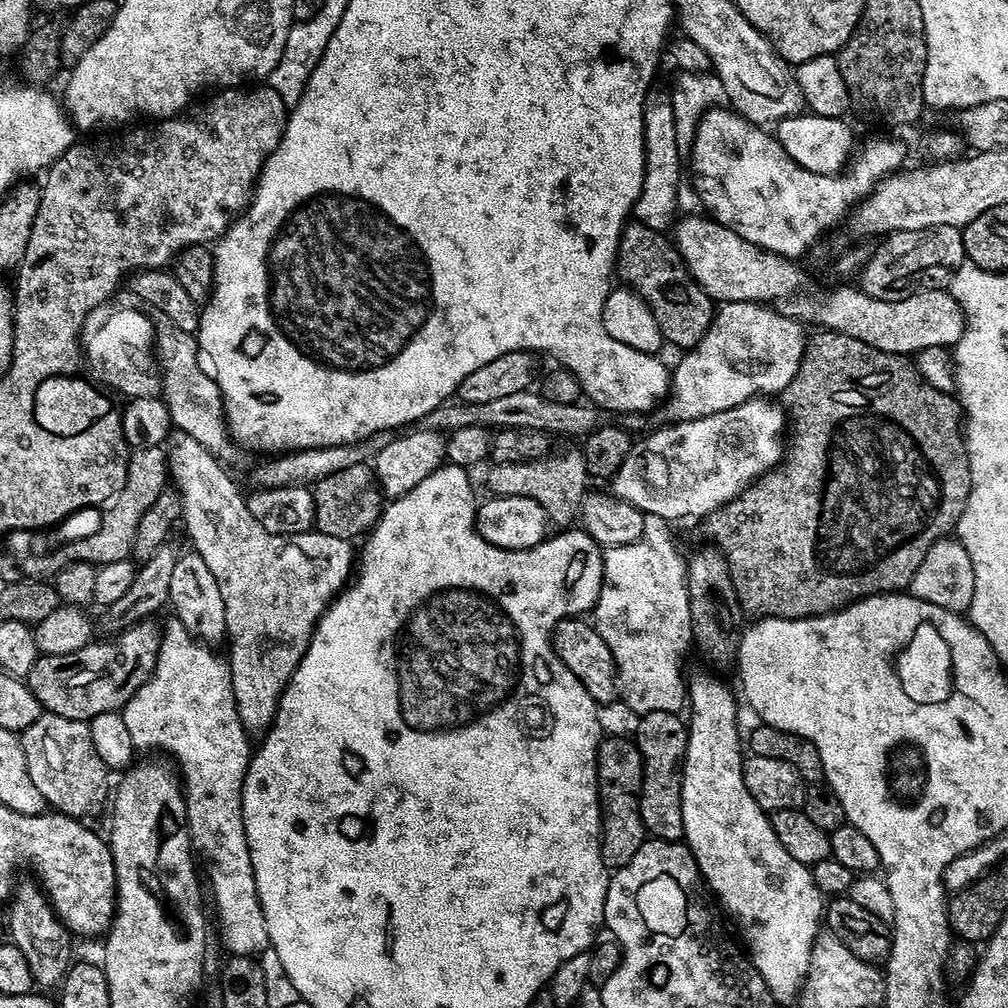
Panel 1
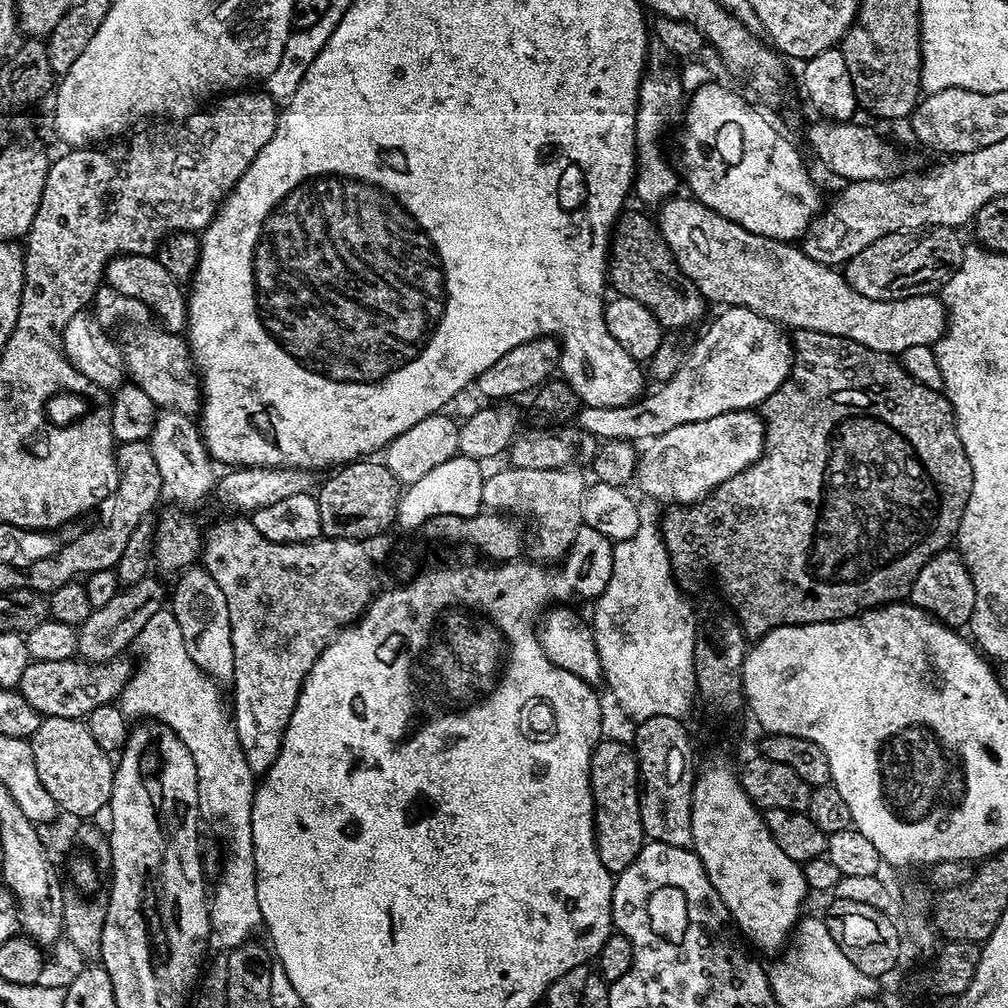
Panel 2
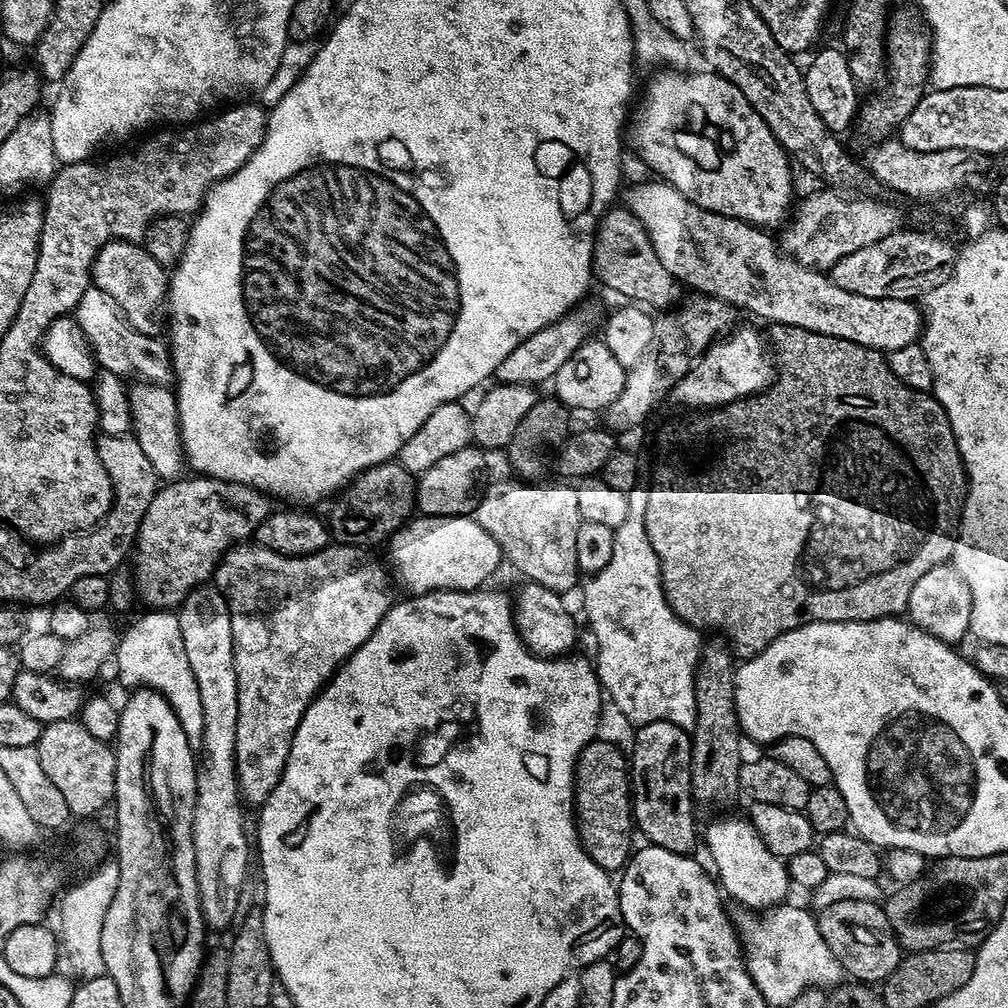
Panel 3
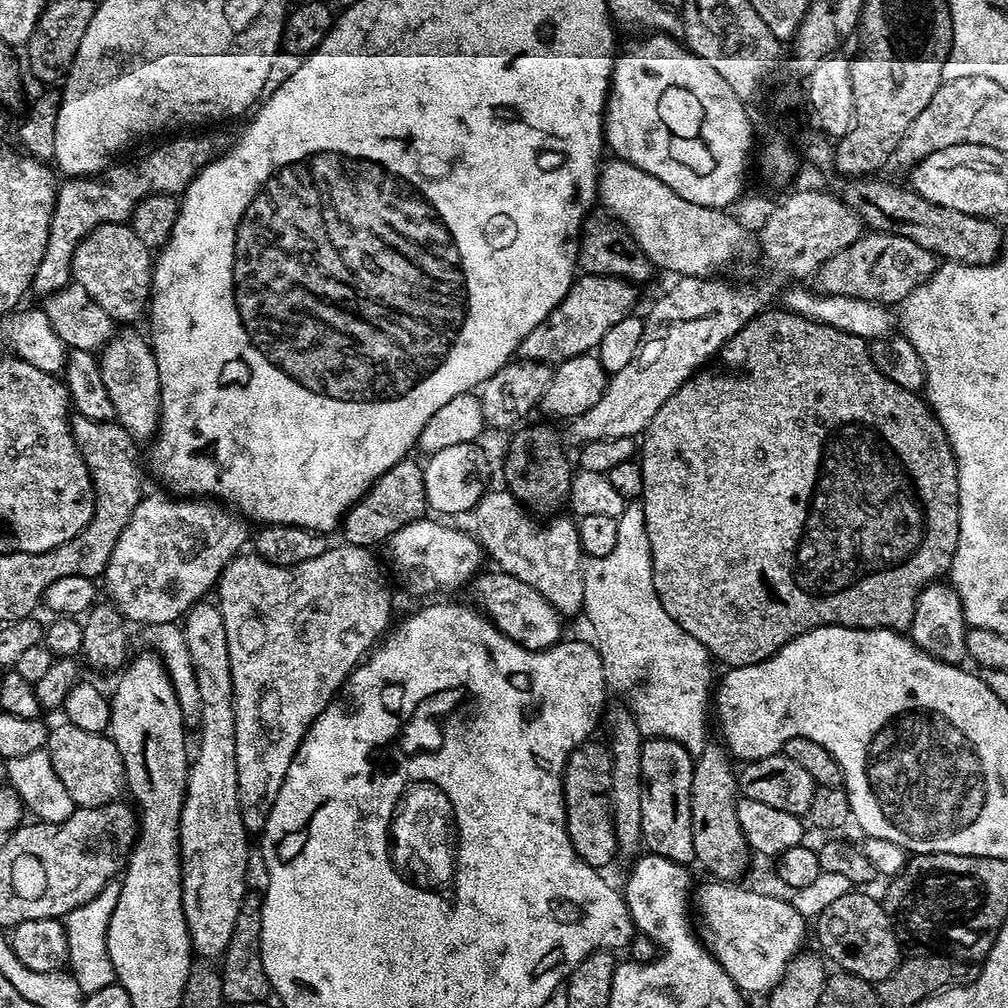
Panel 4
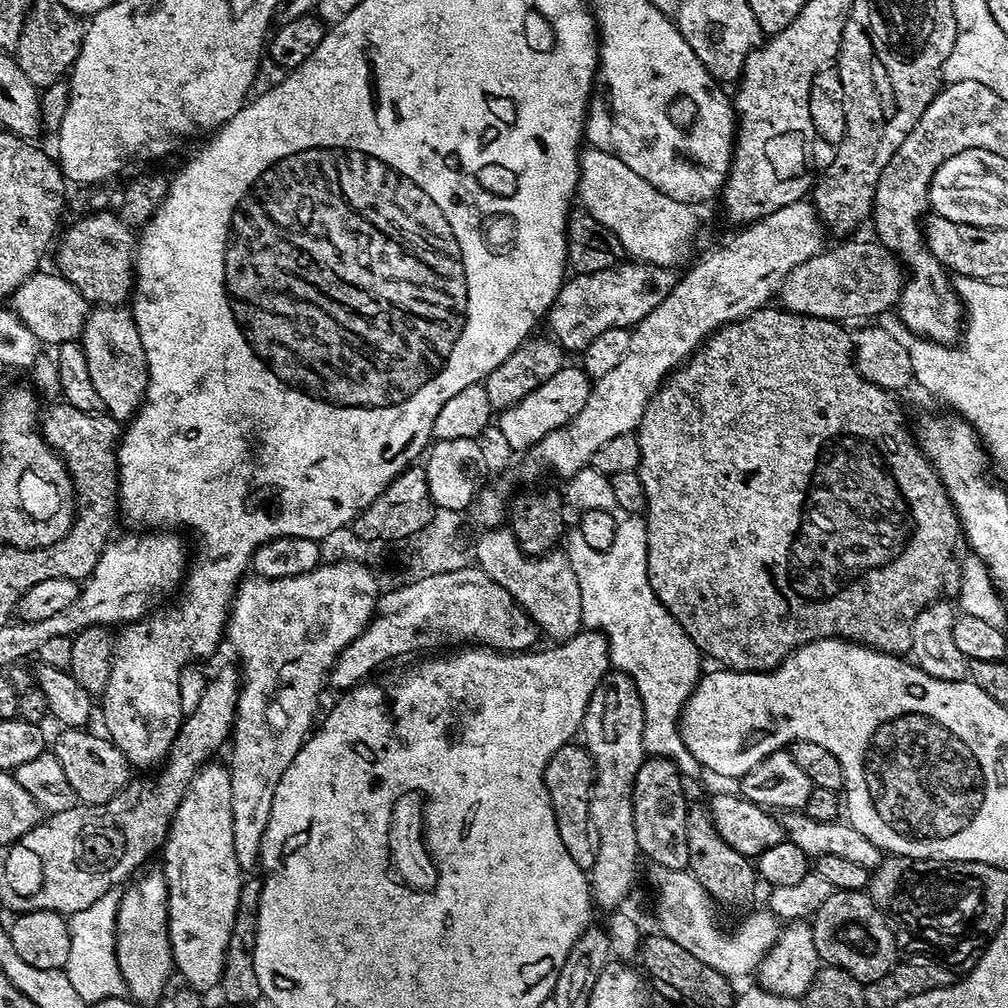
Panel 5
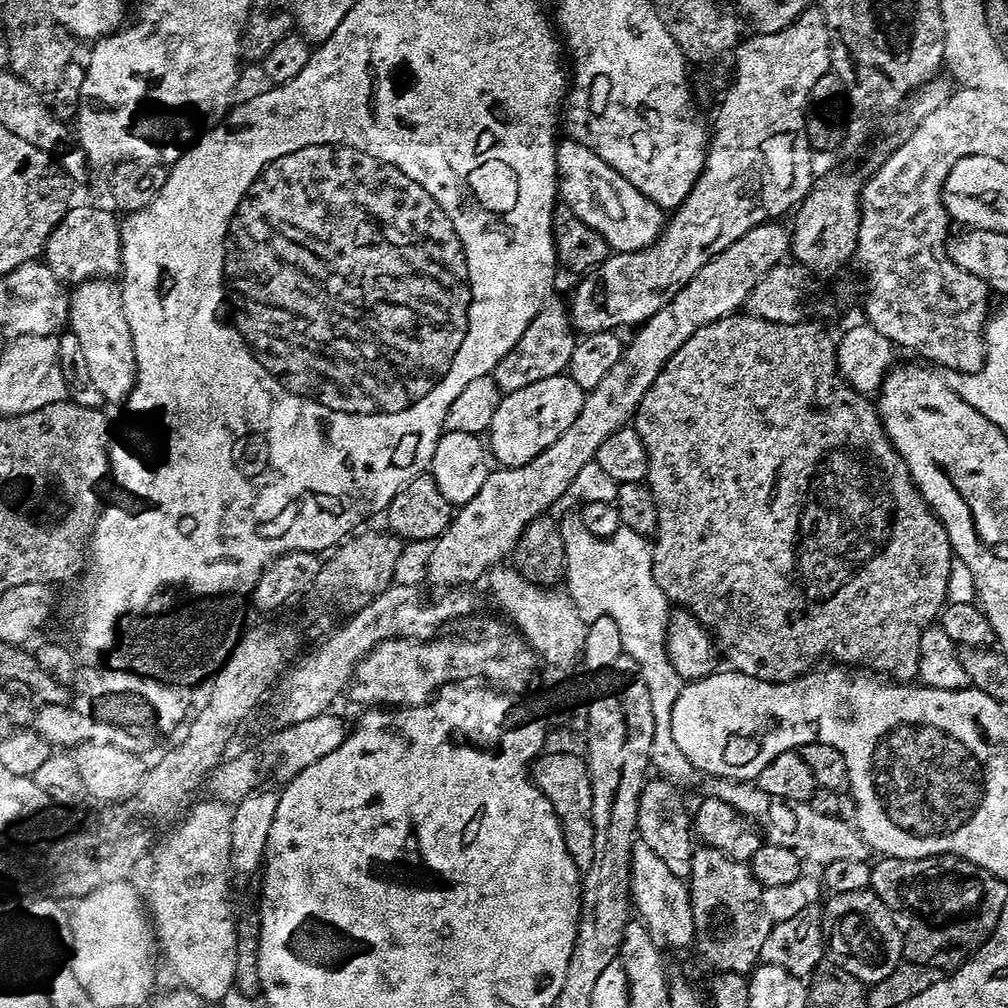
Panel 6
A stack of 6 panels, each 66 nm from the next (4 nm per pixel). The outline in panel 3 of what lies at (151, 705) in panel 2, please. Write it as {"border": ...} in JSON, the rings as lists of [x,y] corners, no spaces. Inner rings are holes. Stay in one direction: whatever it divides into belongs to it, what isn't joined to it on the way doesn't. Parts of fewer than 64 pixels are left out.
{"border":[[[148,610],[145,611],[145,616],[140,616],[132,625],[129,626],[126,632],[119,637],[119,644],[116,647],[114,655],[114,665],[120,671],[120,680],[128,687],[128,690],[136,690],[143,686],[145,689],[158,692],[166,698],[166,702],[170,704],[174,710],[174,714],[178,716],[178,722],[182,722],[182,730],[186,730],[189,740],[199,742],[204,736],[204,719],[202,718],[202,697],[198,694],[198,682],[194,682],[194,670],[190,670],[190,661],[186,659],[186,646],[182,646],[182,626],[180,625],[180,617],[172,610]]]}

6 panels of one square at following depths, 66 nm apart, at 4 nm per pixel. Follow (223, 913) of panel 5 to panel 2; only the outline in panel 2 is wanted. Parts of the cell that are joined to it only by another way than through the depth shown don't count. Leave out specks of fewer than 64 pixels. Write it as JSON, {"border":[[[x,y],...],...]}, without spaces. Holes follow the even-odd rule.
{"border":[[[202,566],[185,568],[175,577],[176,585],[170,588],[170,610],[174,618],[178,618],[178,627],[182,629],[182,639],[186,642],[186,650],[190,658],[203,670],[217,685],[231,685],[234,678],[234,642],[230,630],[230,609],[226,606],[226,594],[222,594],[218,582],[210,578],[210,574]]]}

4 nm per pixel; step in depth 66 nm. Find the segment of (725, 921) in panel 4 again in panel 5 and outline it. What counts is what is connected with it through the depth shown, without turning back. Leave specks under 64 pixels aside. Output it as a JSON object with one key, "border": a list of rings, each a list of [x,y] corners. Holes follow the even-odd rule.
{"border":[[[663,866],[657,869],[656,916],[660,919],[659,931],[724,976],[736,978],[748,976],[751,972],[753,975],[780,937],[781,921],[768,910],[752,912],[734,932],[727,932],[716,921],[717,905],[691,871],[672,871]]]}

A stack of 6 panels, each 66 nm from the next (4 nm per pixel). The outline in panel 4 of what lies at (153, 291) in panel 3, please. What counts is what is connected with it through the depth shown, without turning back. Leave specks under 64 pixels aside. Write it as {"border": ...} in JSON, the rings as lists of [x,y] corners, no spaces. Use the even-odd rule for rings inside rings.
{"border":[[[102,223],[88,232],[75,248],[71,277],[115,323],[132,322],[147,311],[151,299],[153,263],[151,249],[134,233],[131,225]]]}

